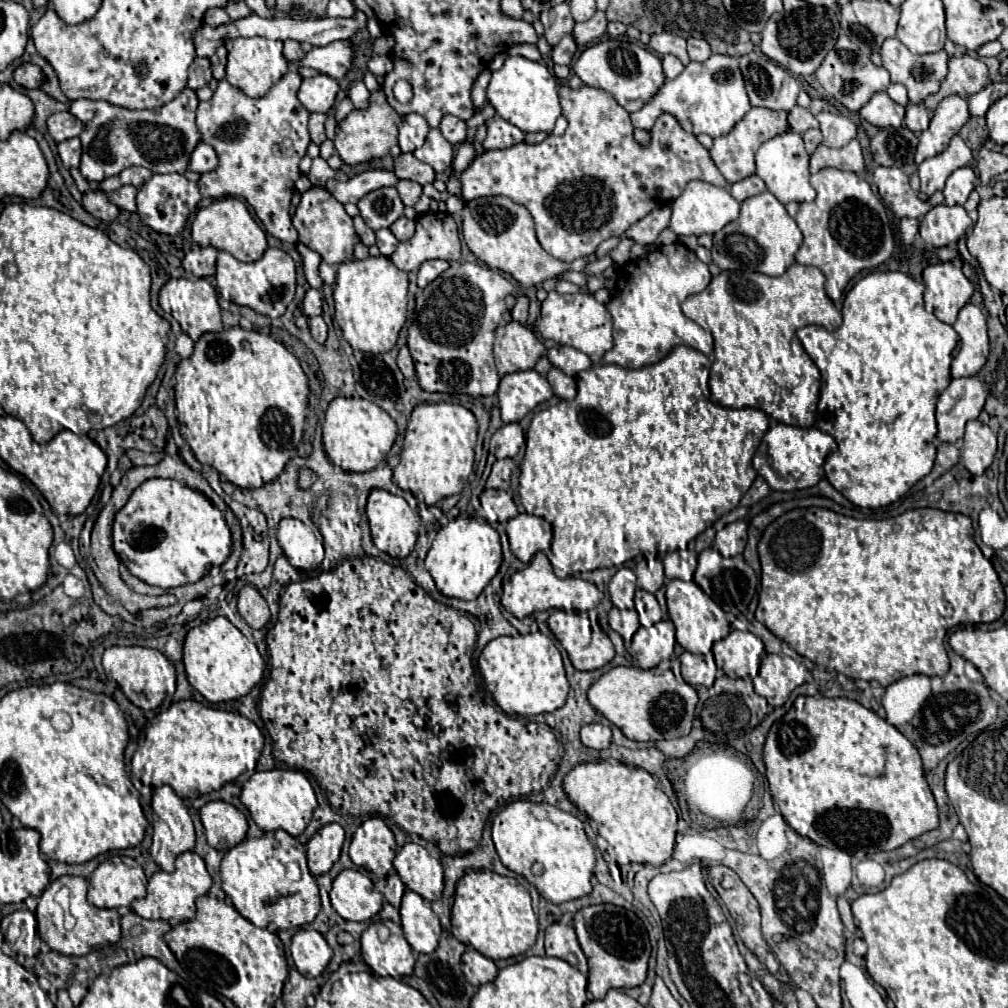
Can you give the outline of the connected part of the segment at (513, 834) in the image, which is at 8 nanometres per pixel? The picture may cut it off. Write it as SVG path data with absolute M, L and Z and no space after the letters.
M517 800L507 804L493 818L491 834L503 866L515 874L521 874L539 890L545 900L561 904L591 892L595 848L589 842L583 830L583 822L577 816L543 802L539 820L533 814L533 802Z

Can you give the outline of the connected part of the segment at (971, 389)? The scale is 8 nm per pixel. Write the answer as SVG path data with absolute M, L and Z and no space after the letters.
M975 376L951 380L937 402L937 439L955 444L963 436L965 424L983 410L985 398L987 392Z

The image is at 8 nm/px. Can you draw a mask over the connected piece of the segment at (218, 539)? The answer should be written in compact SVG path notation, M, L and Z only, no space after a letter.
M145 480L117 512L113 524L113 548L119 560L139 580L177 588L201 580L211 566L221 566L231 554L231 532L219 508L197 490L179 480Z

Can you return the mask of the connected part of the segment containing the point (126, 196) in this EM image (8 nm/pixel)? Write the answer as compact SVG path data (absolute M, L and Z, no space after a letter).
M123 186L123 188L119 188L119 190L109 194L111 202L115 206L119 206L121 210L127 210L127 212L137 212L135 196L137 196L137 188L135 186Z

